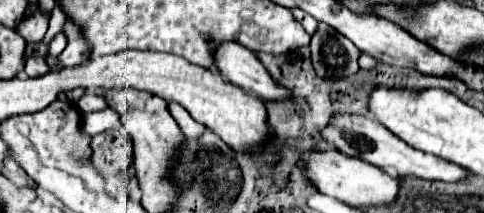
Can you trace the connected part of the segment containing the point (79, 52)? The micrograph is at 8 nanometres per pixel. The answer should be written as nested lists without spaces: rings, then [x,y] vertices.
[[[66,17],[66,23],[64,23],[64,27],[62,27],[62,33],[66,35],[68,45],[66,45],[66,49],[56,57],[56,61],[58,61],[56,69],[76,67],[76,65],[88,61],[88,57],[90,57],[90,47],[88,47],[88,41],[80,35],[80,27],[76,27],[76,23],[72,23],[72,19]]]

